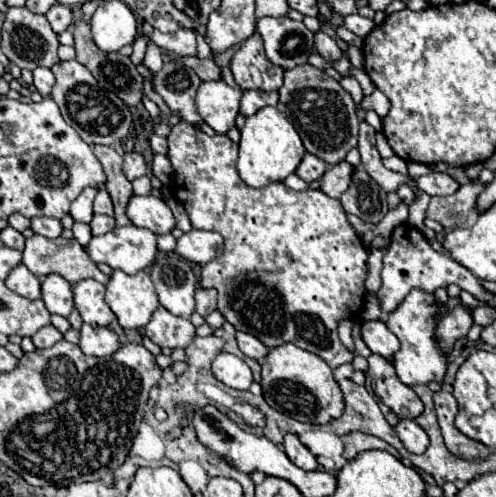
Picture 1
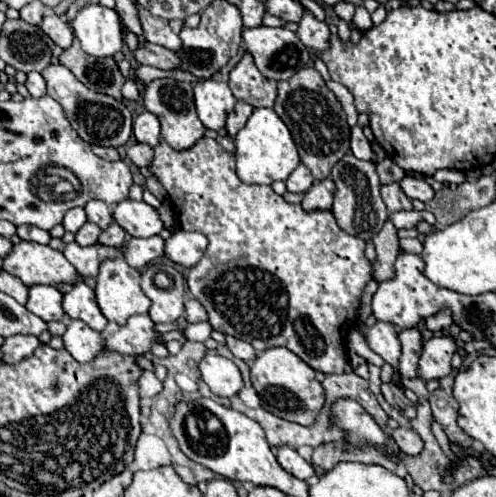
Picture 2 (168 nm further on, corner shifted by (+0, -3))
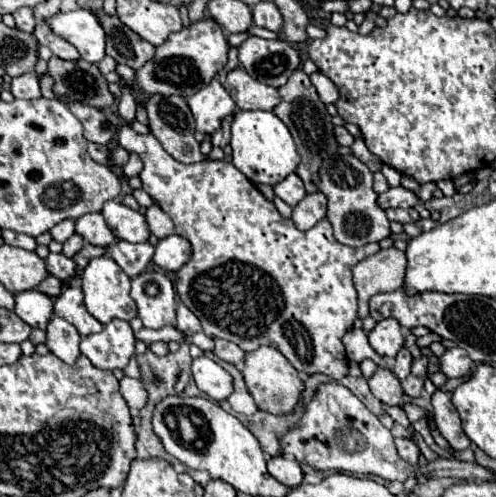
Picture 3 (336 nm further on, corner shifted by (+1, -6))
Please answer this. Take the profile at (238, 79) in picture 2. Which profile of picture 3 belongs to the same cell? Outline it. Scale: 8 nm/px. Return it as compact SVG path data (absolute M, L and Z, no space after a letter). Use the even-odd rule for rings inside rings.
M237 67L227 75L225 89L233 97L233 101L239 109L273 111L273 107L279 105L279 101L281 101L275 87L259 83L257 79L247 75L247 71L243 71L243 67Z

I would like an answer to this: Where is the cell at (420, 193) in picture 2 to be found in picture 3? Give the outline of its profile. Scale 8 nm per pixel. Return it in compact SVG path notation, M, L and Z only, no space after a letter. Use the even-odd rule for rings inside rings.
M403 185L393 187L393 189L389 189L389 191L379 195L379 205L383 209L389 209L389 207L403 207L403 209L407 209L407 207L415 207L419 203L421 203L421 199L413 191L409 191L407 187L403 187Z

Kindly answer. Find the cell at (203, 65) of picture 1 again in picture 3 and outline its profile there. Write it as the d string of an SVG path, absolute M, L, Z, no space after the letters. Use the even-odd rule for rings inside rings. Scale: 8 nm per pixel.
M103 11L95 13L107 33L107 55L111 55L117 63L125 63L133 69L139 69L143 67L143 63L147 63L147 59L151 59L151 55L155 55L155 47L143 41L117 17L107 17Z

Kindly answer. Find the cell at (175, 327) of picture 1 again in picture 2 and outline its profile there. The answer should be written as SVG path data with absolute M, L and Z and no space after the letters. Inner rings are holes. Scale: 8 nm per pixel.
M148 314L132 316L120 326L118 334L104 336L104 350L124 356L142 356L154 342L158 342L158 334L152 330L152 326L154 322L148 320Z

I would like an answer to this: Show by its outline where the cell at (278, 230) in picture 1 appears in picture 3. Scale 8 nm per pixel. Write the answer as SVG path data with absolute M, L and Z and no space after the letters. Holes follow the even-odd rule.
M129 125L119 129L117 141L125 151L141 157L143 171L139 177L143 181L143 189L173 219L175 233L189 239L193 245L191 261L177 271L175 291L199 317L203 333L213 339L221 337L233 341L247 353L267 345L281 351L301 373L323 373L335 381L343 379L347 375L347 361L341 339L357 319L357 291L353 287L351 271L359 261L377 253L379 245L369 243L365 247L347 247L333 237L333 229L327 219L319 221L315 229L297 229L291 219L279 215L273 201L265 199L233 163L211 159L191 165L179 163L151 133L139 135Z

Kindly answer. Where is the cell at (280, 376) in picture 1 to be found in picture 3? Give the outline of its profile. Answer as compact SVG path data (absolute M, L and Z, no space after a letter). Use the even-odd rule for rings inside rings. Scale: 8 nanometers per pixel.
M259 347L257 351L247 353L243 377L245 377L247 389L253 395L257 407L261 411L267 411L273 415L293 413L297 403L301 401L301 393L305 389L303 381L299 377L299 371L295 371L295 367L291 367L291 363L287 363L287 359L283 359L283 355L279 355L279 351L275 351L273 347Z

